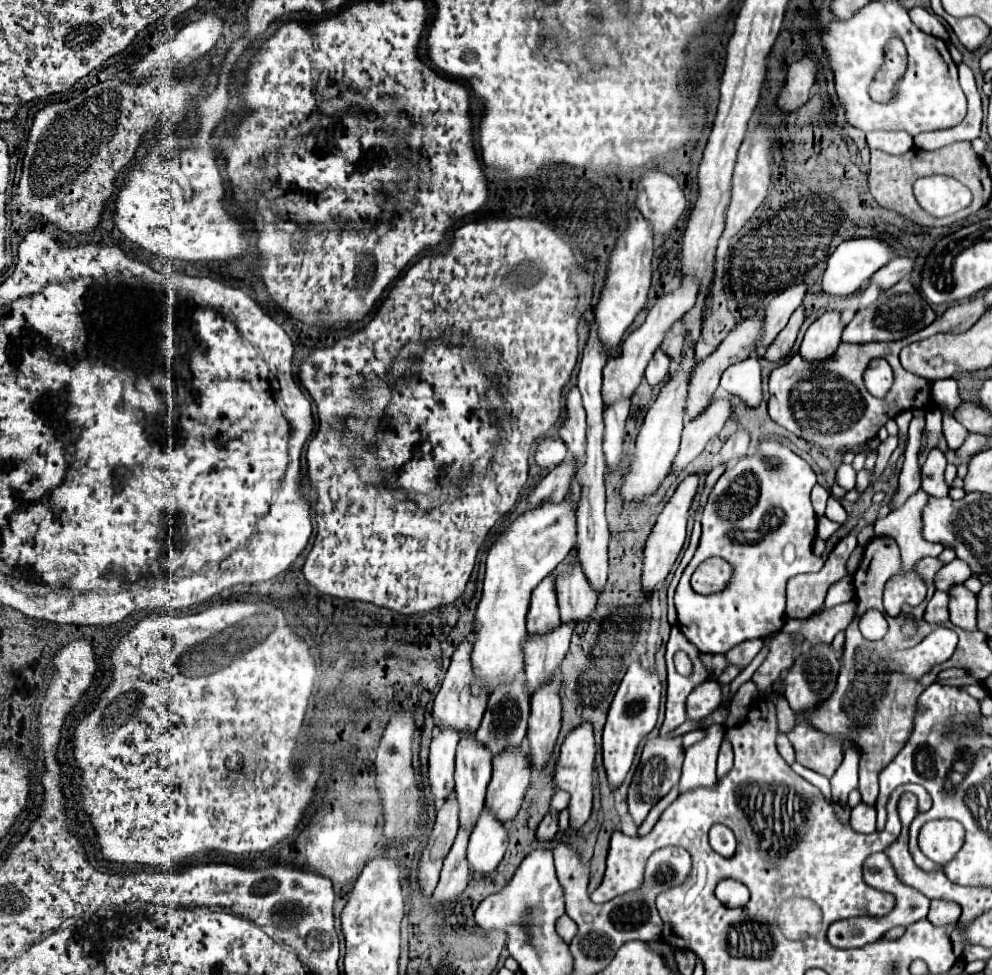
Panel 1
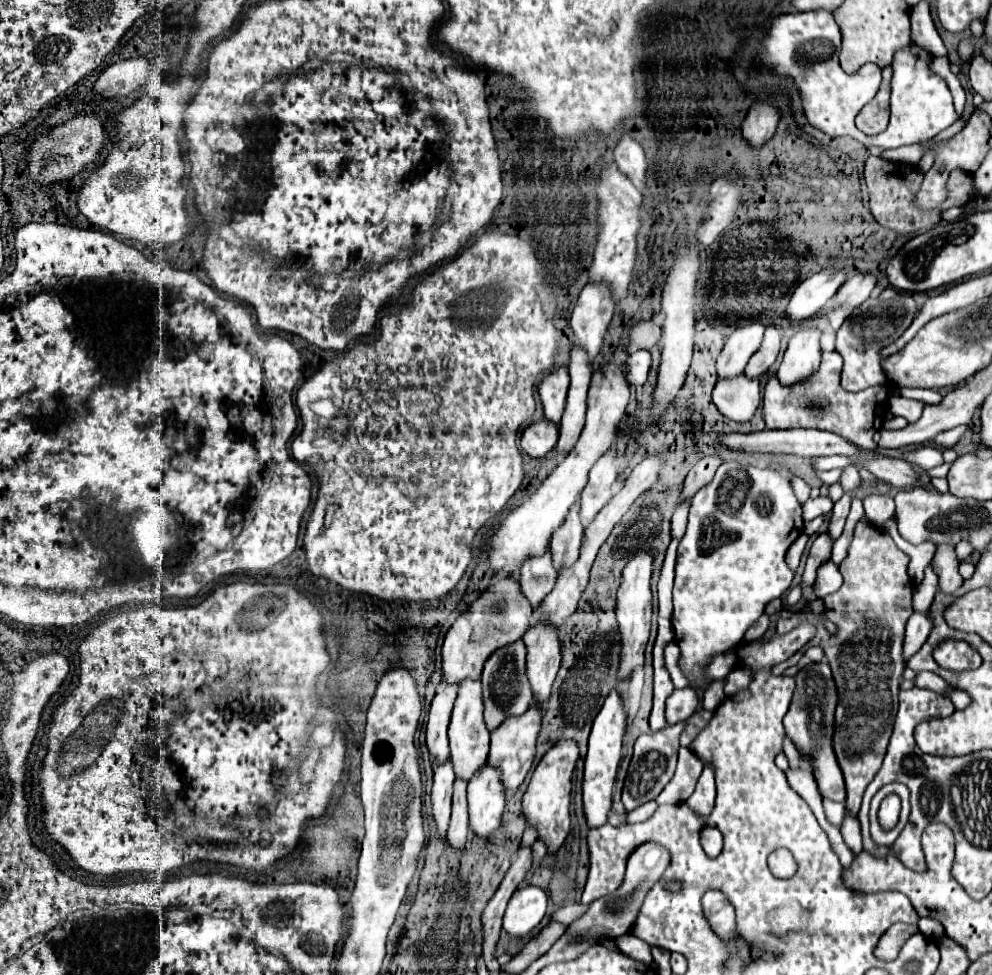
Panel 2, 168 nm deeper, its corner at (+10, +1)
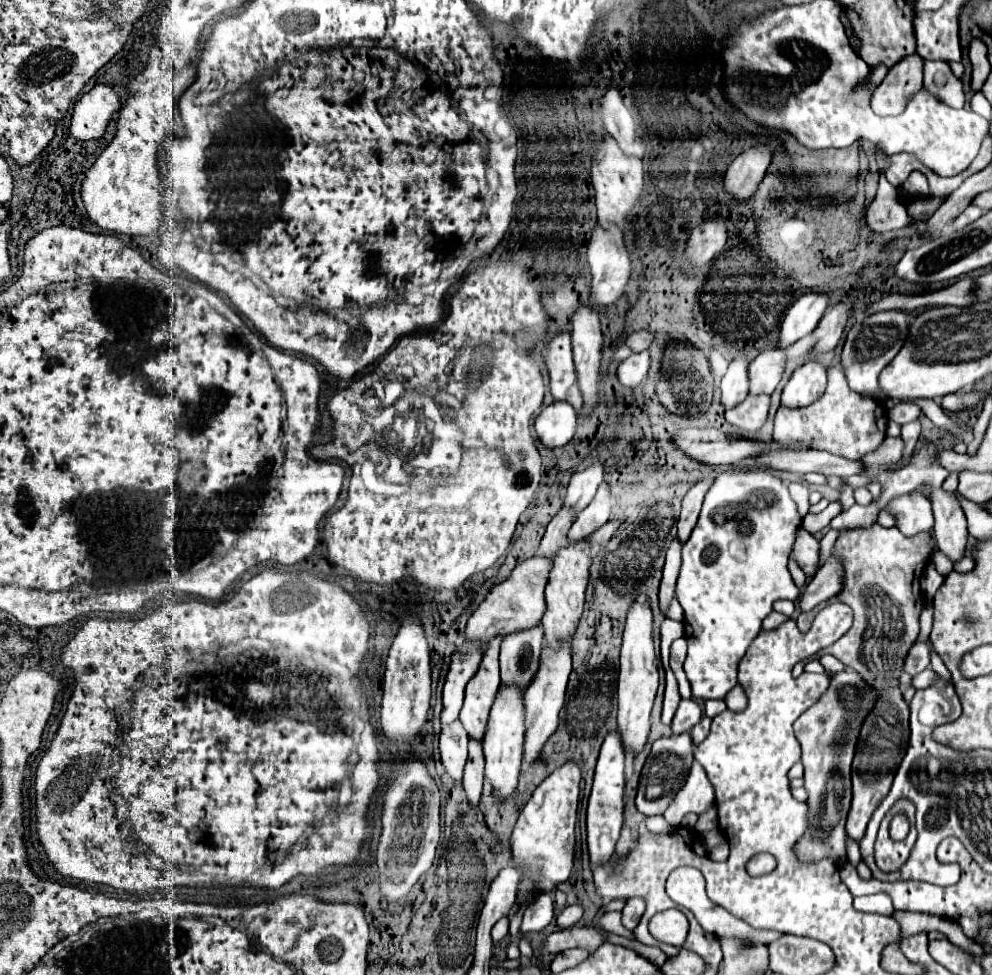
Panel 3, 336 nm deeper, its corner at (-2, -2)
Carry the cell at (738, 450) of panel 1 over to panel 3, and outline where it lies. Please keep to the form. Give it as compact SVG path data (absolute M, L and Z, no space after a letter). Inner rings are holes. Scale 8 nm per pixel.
M704 477L702 481L698 481L696 485L690 487L690 491L686 493L686 497L682 499L682 513L678 519L678 539L684 543L688 539L688 535L692 533L704 495L708 493L708 487L714 483L714 477Z

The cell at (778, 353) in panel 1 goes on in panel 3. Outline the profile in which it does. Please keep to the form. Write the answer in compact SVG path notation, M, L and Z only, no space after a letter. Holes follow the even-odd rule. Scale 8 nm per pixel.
M776 347L764 349L750 363L750 369L748 369L750 393L772 395L772 391L776 389L778 381L782 379L782 373L784 373L784 359L786 359L786 351L780 351Z

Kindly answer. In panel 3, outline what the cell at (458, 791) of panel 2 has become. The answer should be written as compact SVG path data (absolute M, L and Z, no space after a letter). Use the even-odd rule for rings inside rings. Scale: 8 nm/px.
M470 741L470 757L464 769L464 793L468 799L468 805L476 809L476 803L480 803L482 797L482 779L484 779L484 755L482 747L476 741Z

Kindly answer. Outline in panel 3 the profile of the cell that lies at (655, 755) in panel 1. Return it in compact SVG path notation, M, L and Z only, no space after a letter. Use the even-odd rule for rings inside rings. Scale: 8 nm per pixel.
M690 733L682 735L672 735L666 739L658 739L652 743L652 751L644 763L640 785L638 785L638 795L636 795L636 807L644 815L660 815L672 801L672 797L680 791L684 785L690 765L692 765L692 739Z

